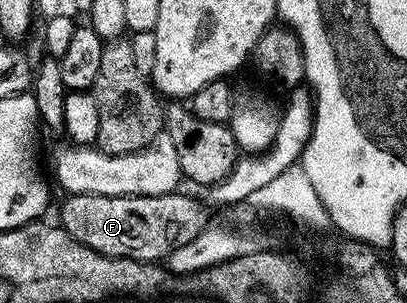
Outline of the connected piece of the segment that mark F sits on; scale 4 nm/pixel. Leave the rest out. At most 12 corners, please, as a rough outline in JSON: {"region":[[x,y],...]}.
{"region":[[187,193],[68,196],[60,226],[113,259],[162,262],[209,223]]}

